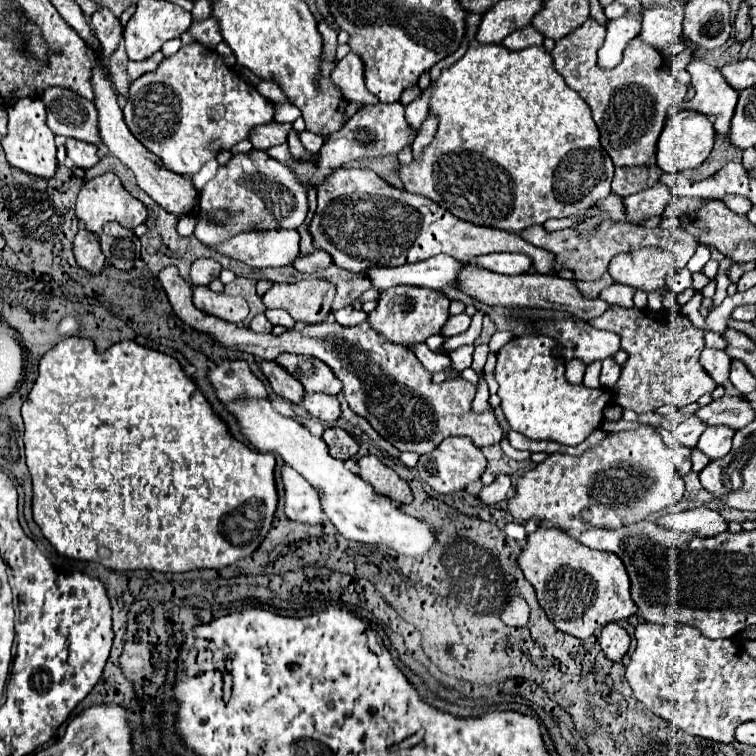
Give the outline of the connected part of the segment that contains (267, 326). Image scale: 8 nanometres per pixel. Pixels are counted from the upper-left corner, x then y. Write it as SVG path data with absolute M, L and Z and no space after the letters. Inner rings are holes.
M257 314L253 320L251 320L251 326L249 326L253 332L261 332L261 334L269 334L273 330L273 324L265 318L265 314Z

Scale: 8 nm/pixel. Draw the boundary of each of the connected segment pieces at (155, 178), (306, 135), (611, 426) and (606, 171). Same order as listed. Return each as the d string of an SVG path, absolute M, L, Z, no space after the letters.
M93 50L93 78L91 78L91 84L93 84L93 92L95 92L95 108L99 112L99 138L101 142L107 146L109 154L119 158L125 166L129 166L137 178L137 184L157 202L161 204L165 210L181 216L183 212L191 212L193 208L197 208L197 192L191 184L191 180L187 176L181 176L181 174L175 174L175 172L169 172L163 162L153 156L147 148L143 148L143 144L129 132L127 124L125 124L125 118L123 118L123 110L117 102L117 92L113 88L113 82L111 82L111 76L109 76L109 70L101 58L101 52L99 50Z
M309 130L299 132L299 138L301 138L301 142L303 142L303 146L307 148L307 152L309 152L309 154L319 152L319 148L321 148L321 146L323 146L323 142L325 142L325 138L323 138L323 136L317 136L317 134L309 132Z
M605 419L603 420L603 422L601 422L600 429L609 433L615 433L621 430L634 430L637 429L639 426L640 424L637 421L629 422L623 419L619 421L609 421Z
M477 40L469 42L469 48L461 60L457 60L451 68L443 70L439 76L439 82L435 86L435 92L431 96L431 106L429 106L437 116L439 116L439 128L433 138L433 142L425 148L423 156L419 160L413 160L409 166L399 168L399 176L405 184L407 192L421 194L425 198L431 198L435 204L441 208L449 210L453 216L477 224L477 226L487 226L487 228L501 228L501 230L513 230L519 232L527 226L533 224L543 224L549 218L573 218L581 216L593 202L605 198L611 192L611 180L613 180L613 162L603 152L599 144L599 130L593 122L591 108L585 104L585 100L571 90L561 76L557 76L553 68L553 58L543 46L531 46L523 50L509 50L503 44L479 44Z

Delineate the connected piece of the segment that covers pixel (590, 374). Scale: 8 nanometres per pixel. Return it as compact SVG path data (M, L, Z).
M595 361L586 367L583 384L589 388L599 388L599 375L601 371L601 361Z

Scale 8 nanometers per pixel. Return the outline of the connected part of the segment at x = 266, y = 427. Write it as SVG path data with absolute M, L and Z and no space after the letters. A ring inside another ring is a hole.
M247 400L245 404L233 402L227 404L227 410L237 416L245 438L261 452L277 452L283 460L297 470L313 488L319 490L323 500L323 510L335 528L349 540L363 544L385 544L403 556L427 556L427 552L439 544L437 528L419 520L415 516L403 514L389 496L379 496L371 484L367 484L359 474L353 474L345 468L343 460L333 458L327 452L327 444L321 438L313 436L303 424L293 418L277 414L269 400Z

